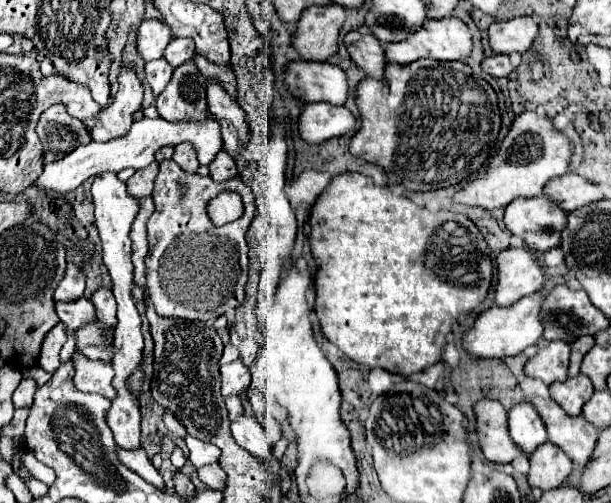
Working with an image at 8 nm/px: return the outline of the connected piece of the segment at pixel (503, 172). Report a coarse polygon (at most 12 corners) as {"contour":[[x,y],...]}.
{"contour":[[547,116],[515,118],[455,202],[487,210],[539,196],[569,172],[571,140]]}

